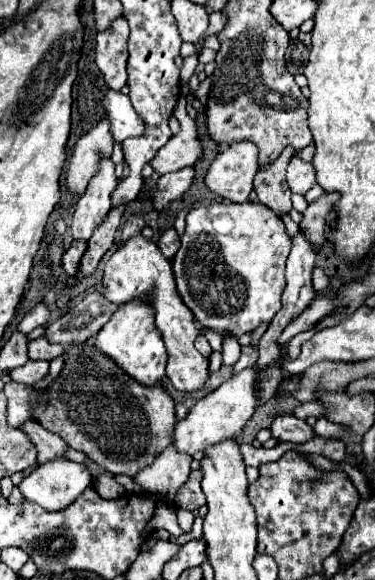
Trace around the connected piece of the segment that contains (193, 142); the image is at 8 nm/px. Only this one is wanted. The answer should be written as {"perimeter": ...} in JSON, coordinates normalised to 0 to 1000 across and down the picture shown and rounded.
{"perimeter":[[[480,167],[480,174],[469,178],[469,188],[464,188],[464,198],[475,202],[485,222],[405,274],[405,288],[427,302],[475,295],[501,284],[523,284],[539,274],[539,247],[528,240],[523,212],[517,212],[517,205],[501,202],[496,178],[485,171],[491,167]]]}

